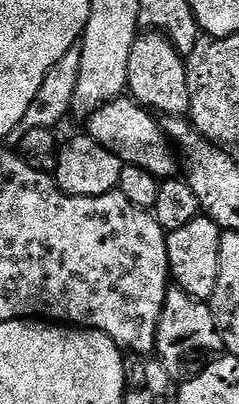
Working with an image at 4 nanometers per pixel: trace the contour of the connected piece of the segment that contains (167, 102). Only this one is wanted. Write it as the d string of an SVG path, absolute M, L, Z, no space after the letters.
M152 30L142 31L138 35L135 46L131 46L131 58L127 62L128 95L136 100L141 107L149 109L150 113L158 114L157 112L161 112L162 117L185 116L189 112L189 91L187 90L185 61L186 57L179 54L179 50L170 42L165 33Z

